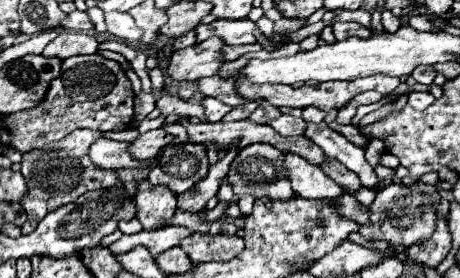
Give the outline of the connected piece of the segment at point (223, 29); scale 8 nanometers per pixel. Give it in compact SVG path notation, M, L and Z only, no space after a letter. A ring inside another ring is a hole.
M213 20L211 24L199 24L195 28L197 42L203 42L211 36L221 38L227 46L239 46L239 44L253 44L255 42L255 24L251 20Z

